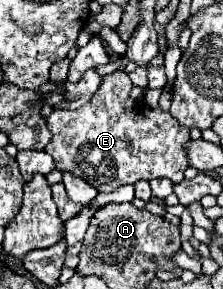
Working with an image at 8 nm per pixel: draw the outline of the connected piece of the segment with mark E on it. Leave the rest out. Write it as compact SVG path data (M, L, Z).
M117 69L103 77L101 87L89 103L75 111L53 111L47 117L47 127L53 137L45 151L53 157L59 171L71 171L105 193L135 183L137 179L167 177L173 183L183 181L183 173L189 167L185 149L189 143L189 127L183 127L171 113L131 99L131 87L129 75Z

